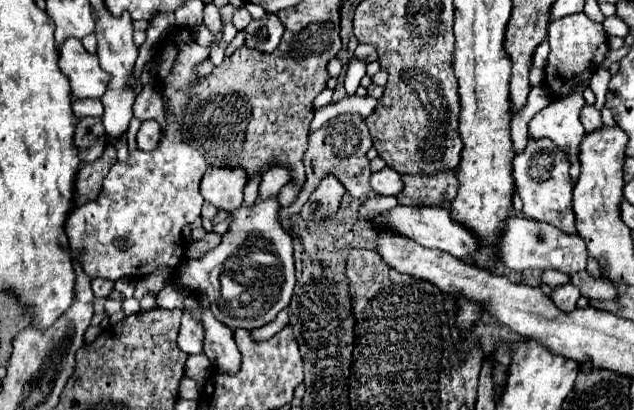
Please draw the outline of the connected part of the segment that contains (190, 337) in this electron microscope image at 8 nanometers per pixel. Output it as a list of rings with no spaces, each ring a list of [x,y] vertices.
[[[190,313],[182,315],[182,325],[180,325],[180,335],[178,335],[178,347],[188,353],[202,353],[202,323],[194,321],[194,317],[190,317]]]

